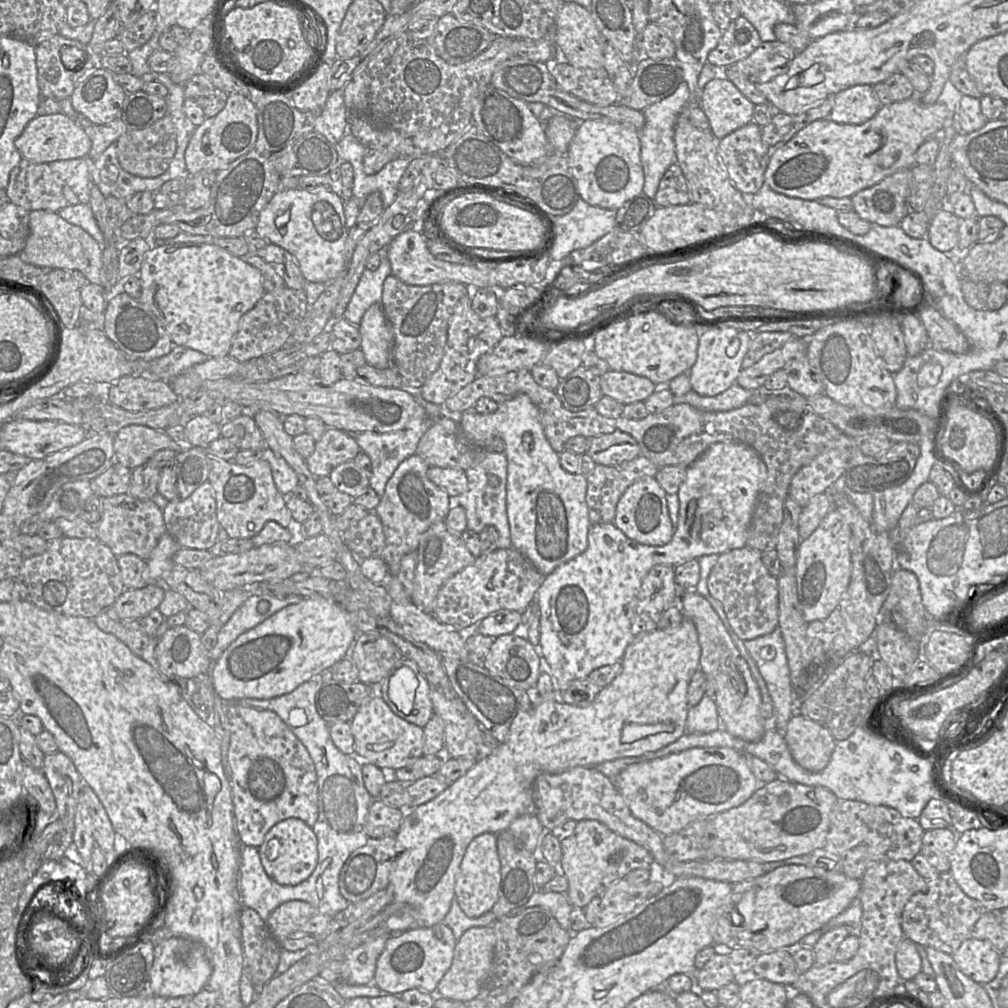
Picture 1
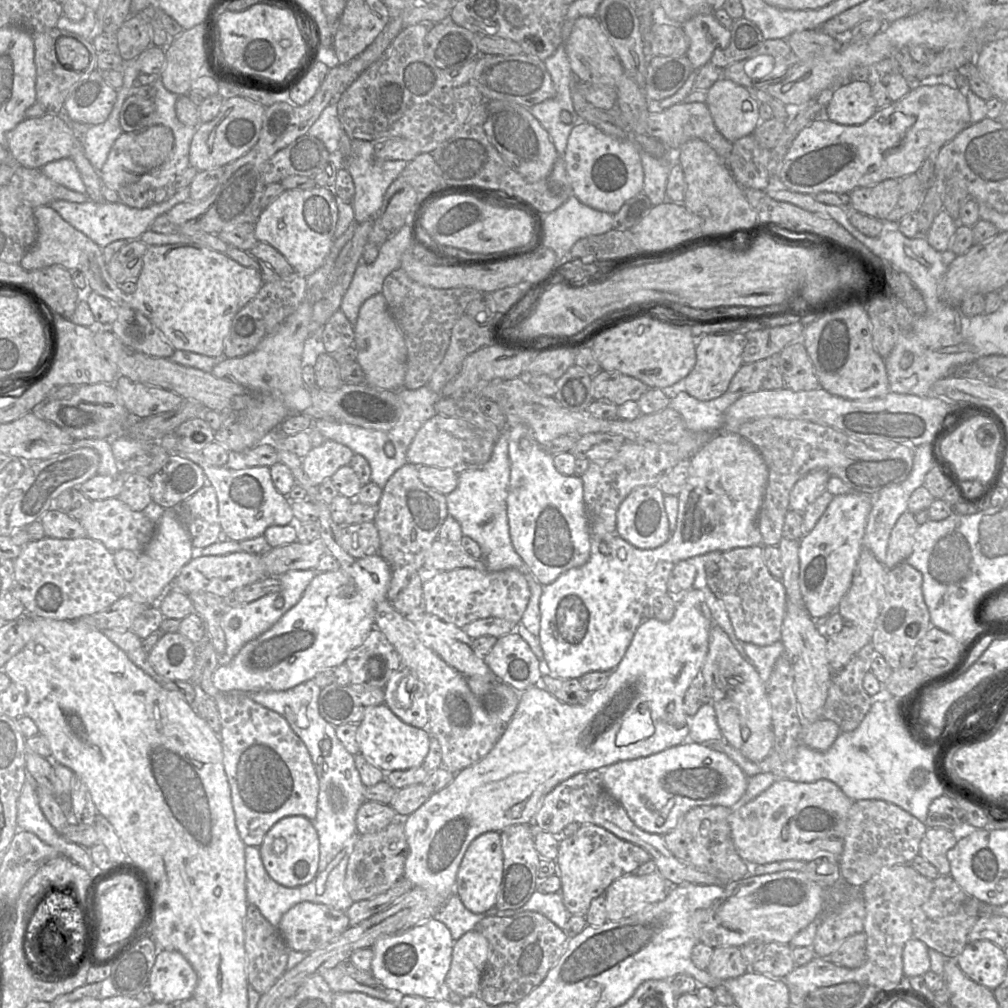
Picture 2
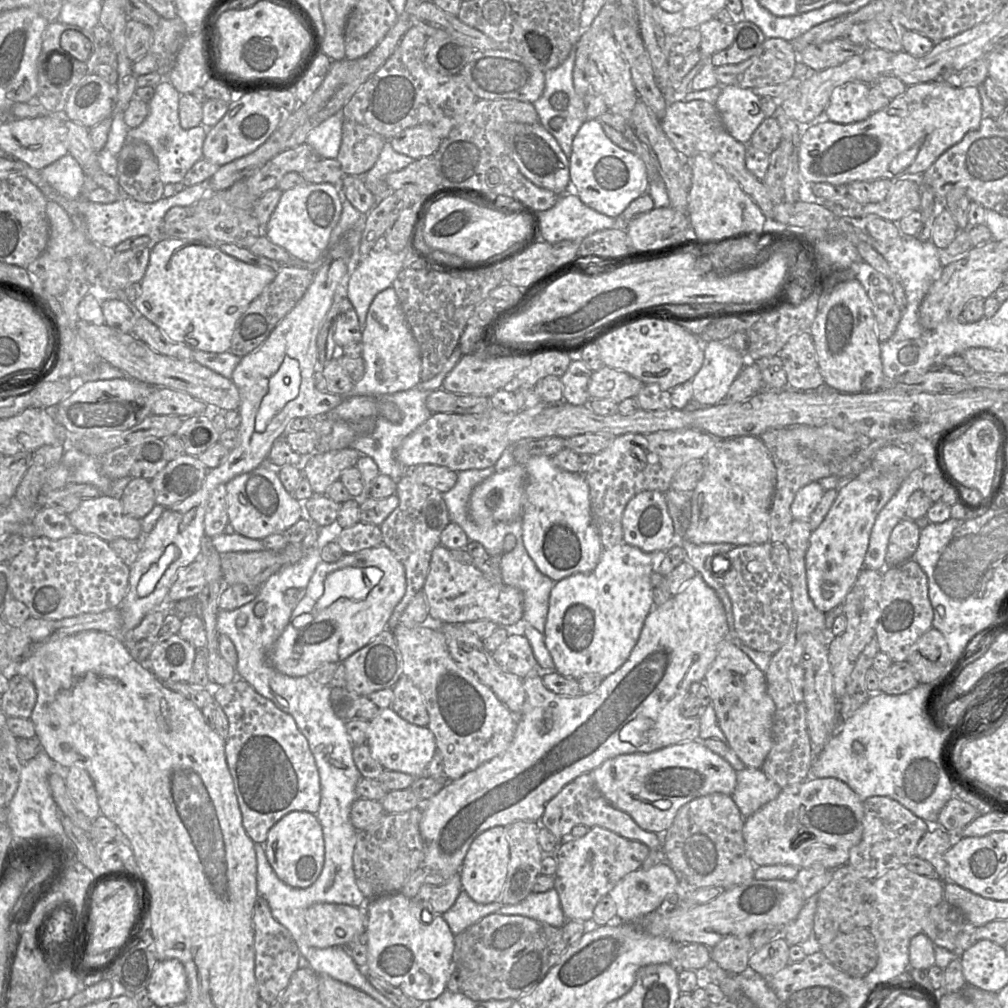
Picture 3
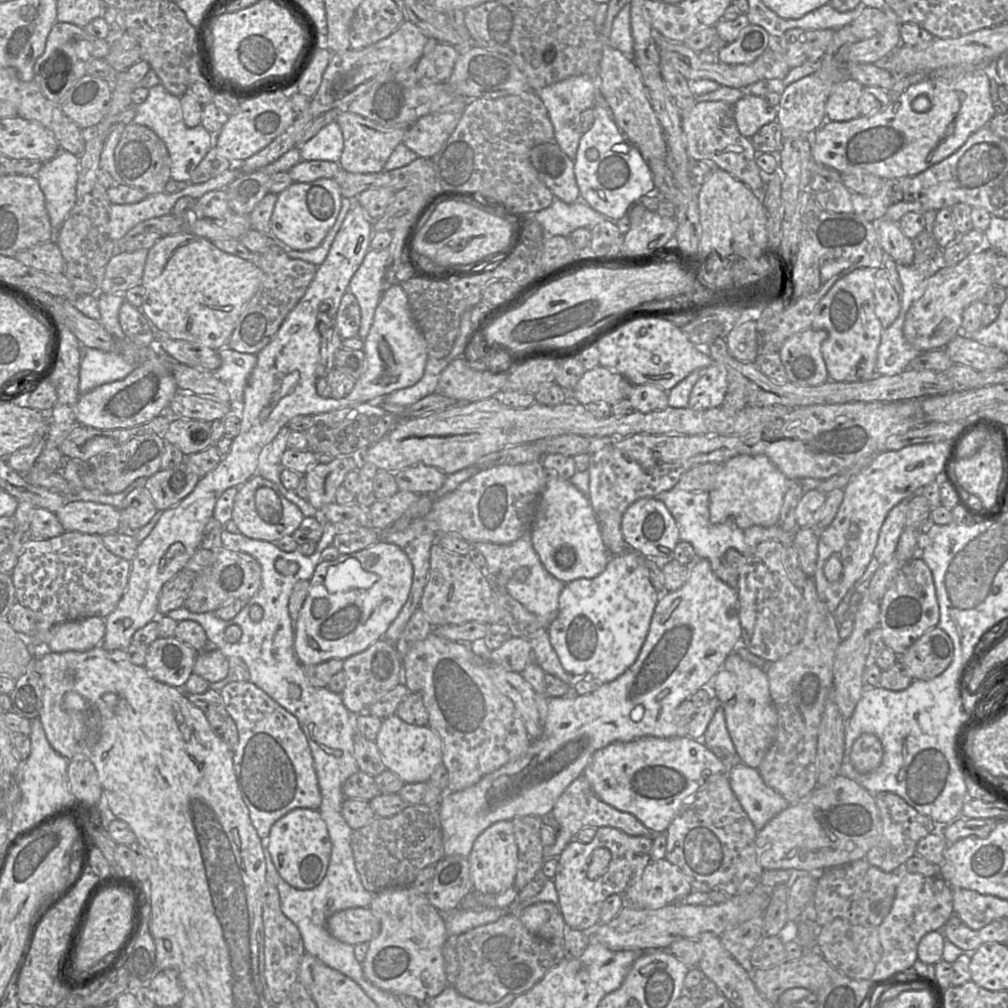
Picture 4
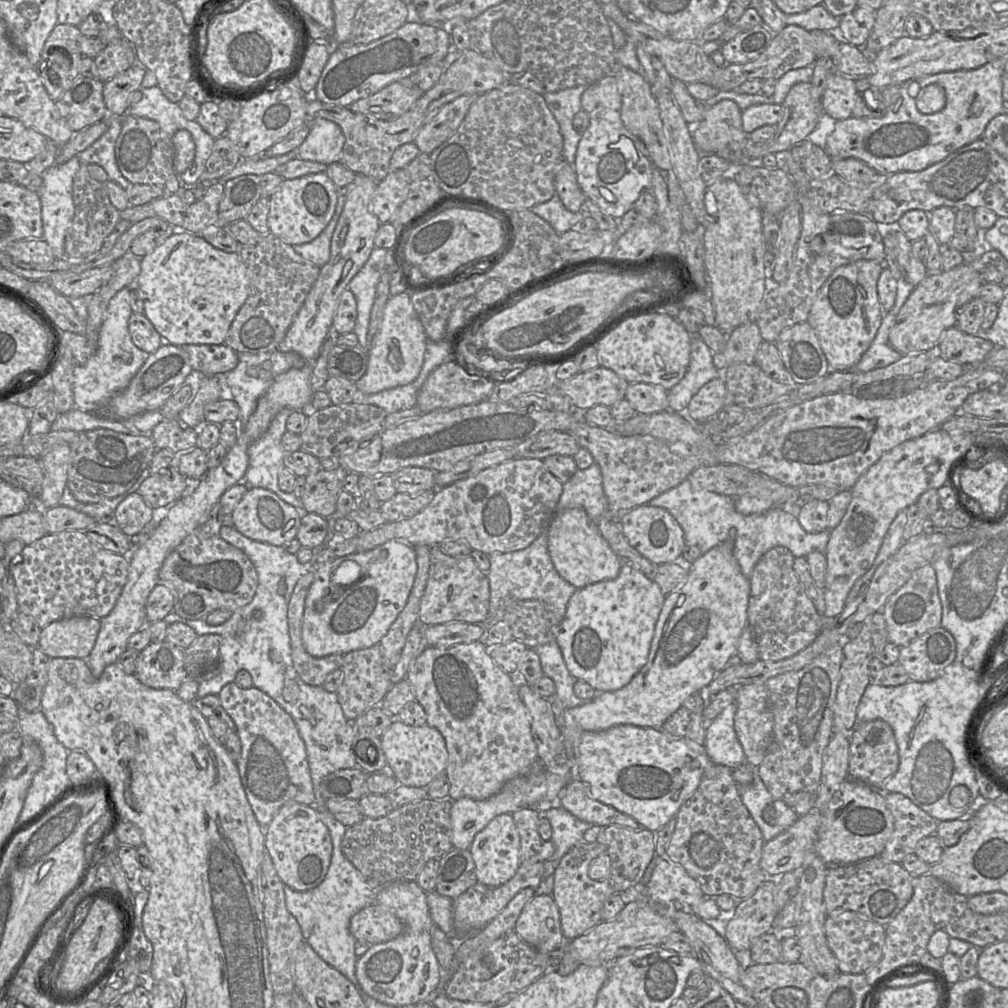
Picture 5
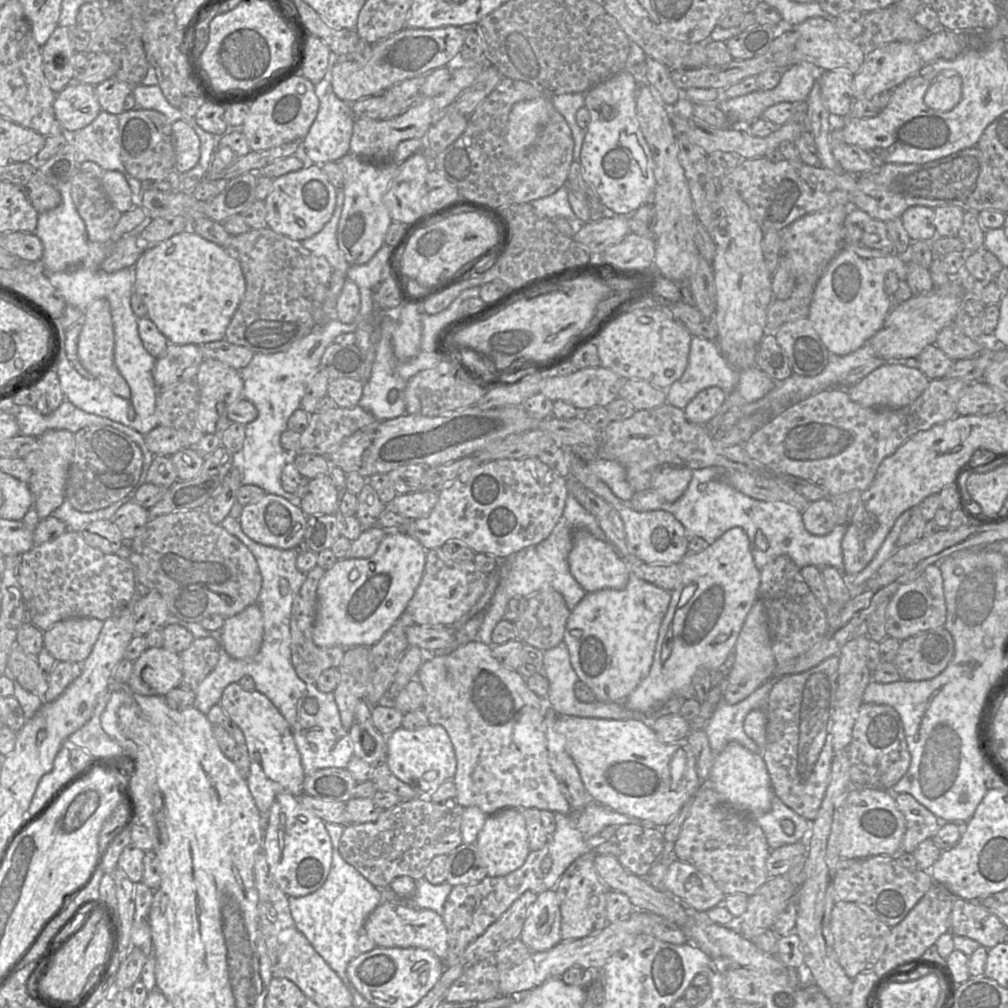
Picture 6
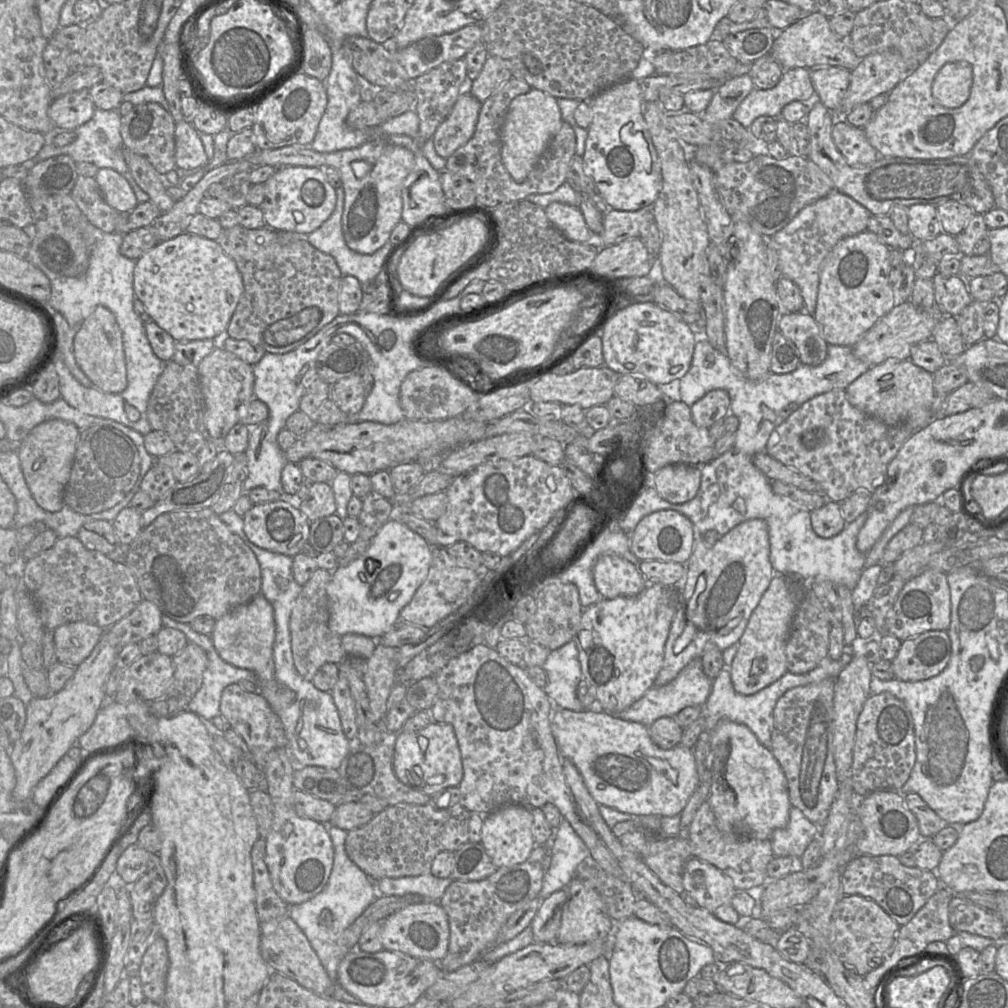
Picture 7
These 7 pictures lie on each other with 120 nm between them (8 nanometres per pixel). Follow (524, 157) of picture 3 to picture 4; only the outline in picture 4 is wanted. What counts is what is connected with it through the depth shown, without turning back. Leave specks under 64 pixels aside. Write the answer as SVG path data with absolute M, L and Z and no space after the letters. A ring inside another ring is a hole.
M555 141L534 146L529 159L538 178L550 189L555 199L565 203L577 201L579 189L574 175L574 162Z

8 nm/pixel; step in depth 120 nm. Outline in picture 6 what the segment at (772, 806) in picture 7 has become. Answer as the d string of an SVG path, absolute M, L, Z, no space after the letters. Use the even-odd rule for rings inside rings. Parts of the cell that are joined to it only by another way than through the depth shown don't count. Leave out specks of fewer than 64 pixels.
M736 742L729 743L723 751L714 755L710 781L728 804L749 815L768 812L771 809L772 798L776 797L763 757L750 752Z

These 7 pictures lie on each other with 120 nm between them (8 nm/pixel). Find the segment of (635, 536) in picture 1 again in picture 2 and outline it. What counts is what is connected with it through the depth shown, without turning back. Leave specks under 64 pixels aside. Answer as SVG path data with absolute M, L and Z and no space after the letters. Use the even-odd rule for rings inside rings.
M656 485L634 488L618 508L616 533L639 549L655 549L665 544L672 533L664 506L664 496Z

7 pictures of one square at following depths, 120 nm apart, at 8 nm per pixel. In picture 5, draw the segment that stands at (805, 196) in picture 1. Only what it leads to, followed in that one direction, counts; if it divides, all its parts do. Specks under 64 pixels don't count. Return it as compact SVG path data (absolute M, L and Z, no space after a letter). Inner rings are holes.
M999 57L976 69L941 72L906 81L900 85L898 99L887 108L884 116L879 118L851 116L838 120L834 131L826 140L825 151L831 158L859 159L881 175L924 170L946 159L960 148L982 138L988 123L1002 113L1005 62L1006 57ZM932 84L938 84L944 88L946 105L936 113L923 114L918 110L916 101L925 88Z

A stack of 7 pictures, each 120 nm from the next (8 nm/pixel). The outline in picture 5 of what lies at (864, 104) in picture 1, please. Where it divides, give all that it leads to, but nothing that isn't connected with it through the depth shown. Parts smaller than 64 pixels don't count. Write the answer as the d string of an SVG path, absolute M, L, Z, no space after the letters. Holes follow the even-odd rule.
M834 73L829 77L822 96L822 111L836 120L851 117L857 92L855 79Z

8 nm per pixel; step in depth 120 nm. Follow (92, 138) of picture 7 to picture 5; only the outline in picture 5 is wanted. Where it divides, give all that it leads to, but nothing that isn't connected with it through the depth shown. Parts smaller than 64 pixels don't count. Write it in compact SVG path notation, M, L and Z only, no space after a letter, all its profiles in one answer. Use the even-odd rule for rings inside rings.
M108 115L108 128L105 133L77 157L81 163L101 166L112 180L125 190L134 184L128 181L120 172L115 156L116 140L122 129L122 117Z

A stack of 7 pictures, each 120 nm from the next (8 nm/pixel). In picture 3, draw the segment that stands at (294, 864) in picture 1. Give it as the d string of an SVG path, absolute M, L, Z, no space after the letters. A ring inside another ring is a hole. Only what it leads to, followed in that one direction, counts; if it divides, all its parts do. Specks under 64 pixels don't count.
M293 811L270 828L263 843L265 855L278 878L291 887L307 888L319 878L325 861L321 824L316 814Z

